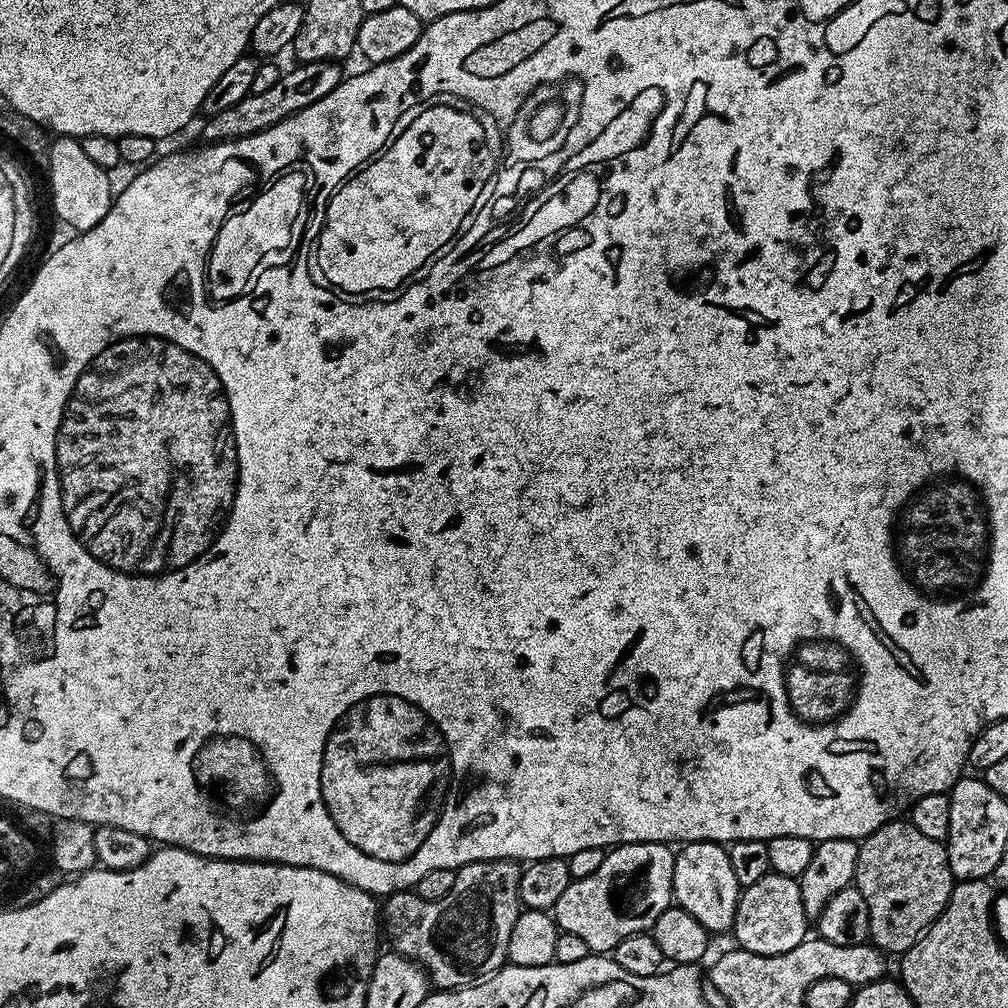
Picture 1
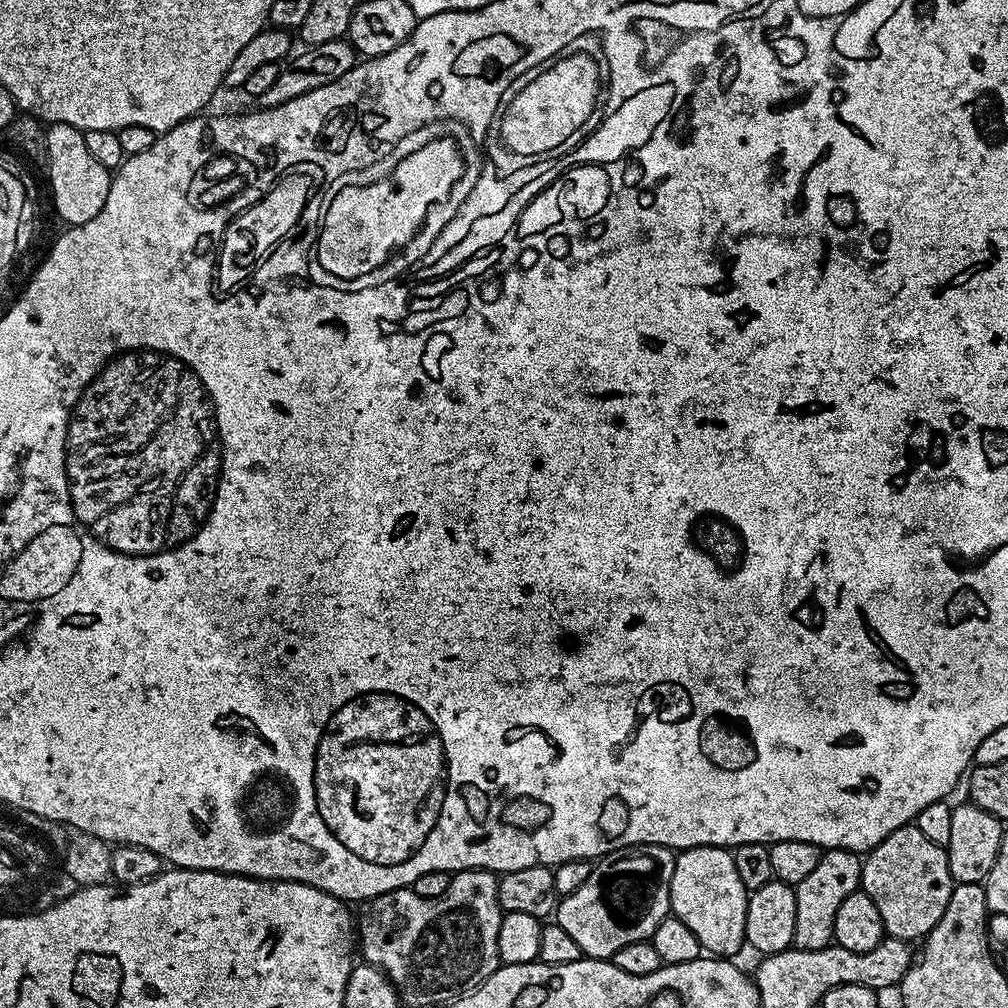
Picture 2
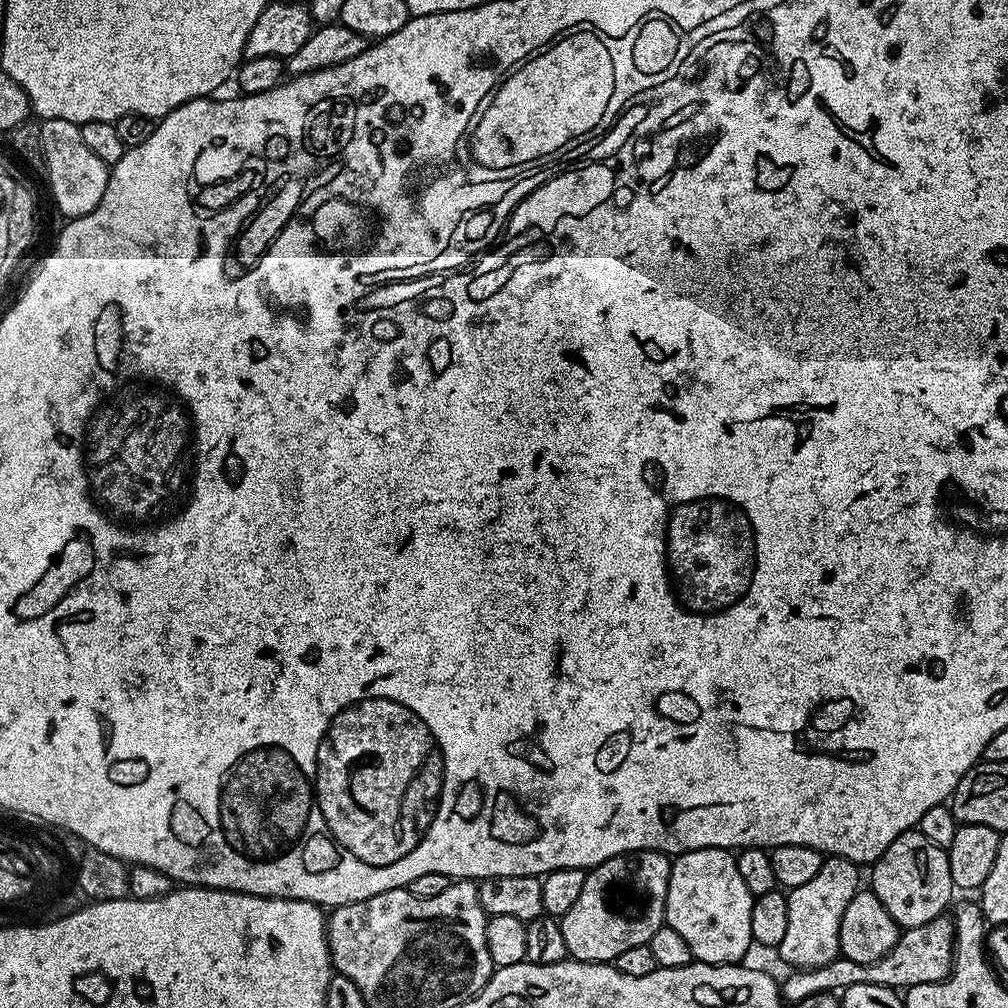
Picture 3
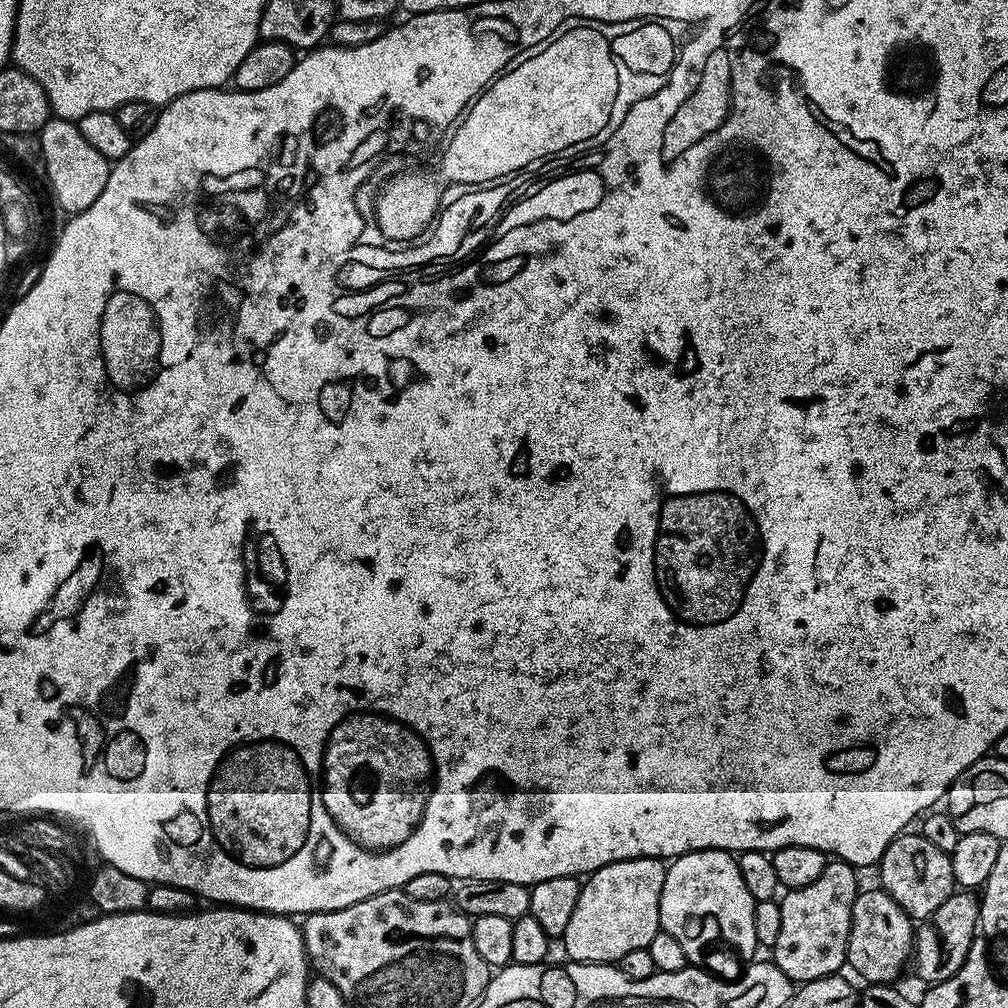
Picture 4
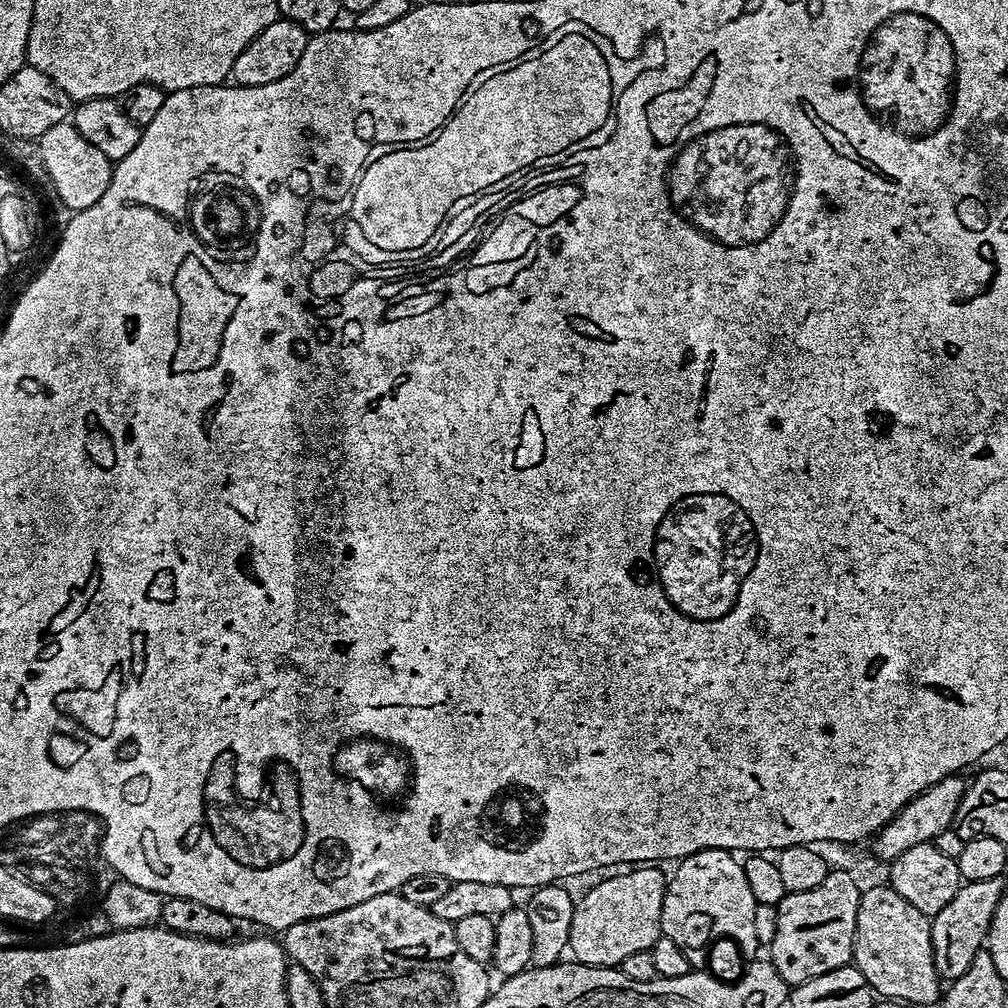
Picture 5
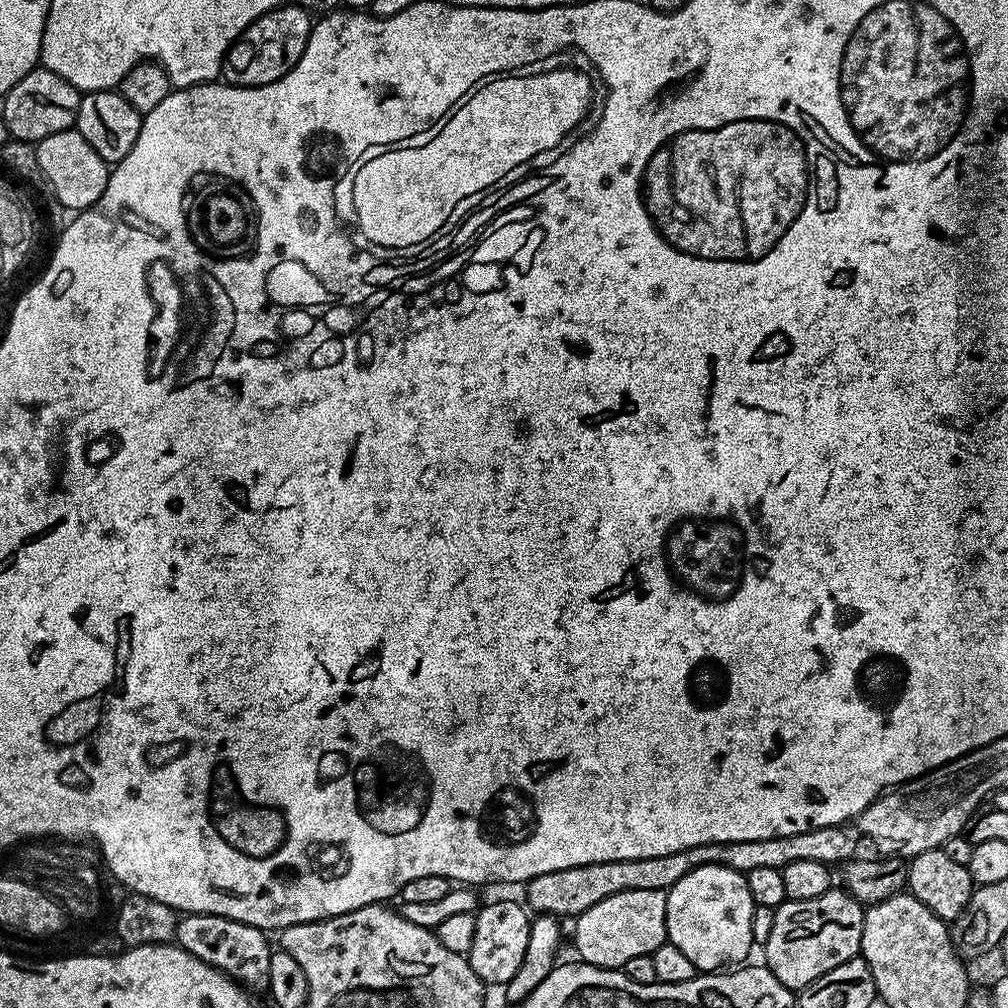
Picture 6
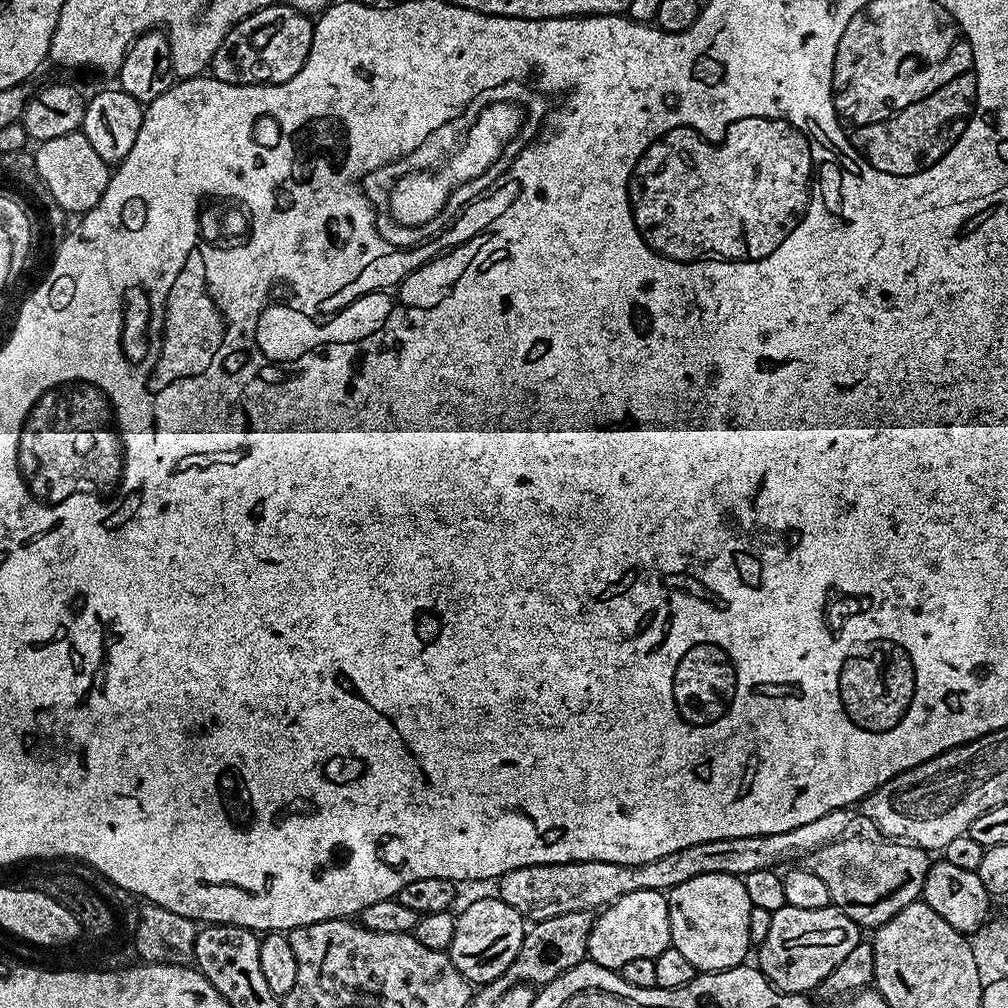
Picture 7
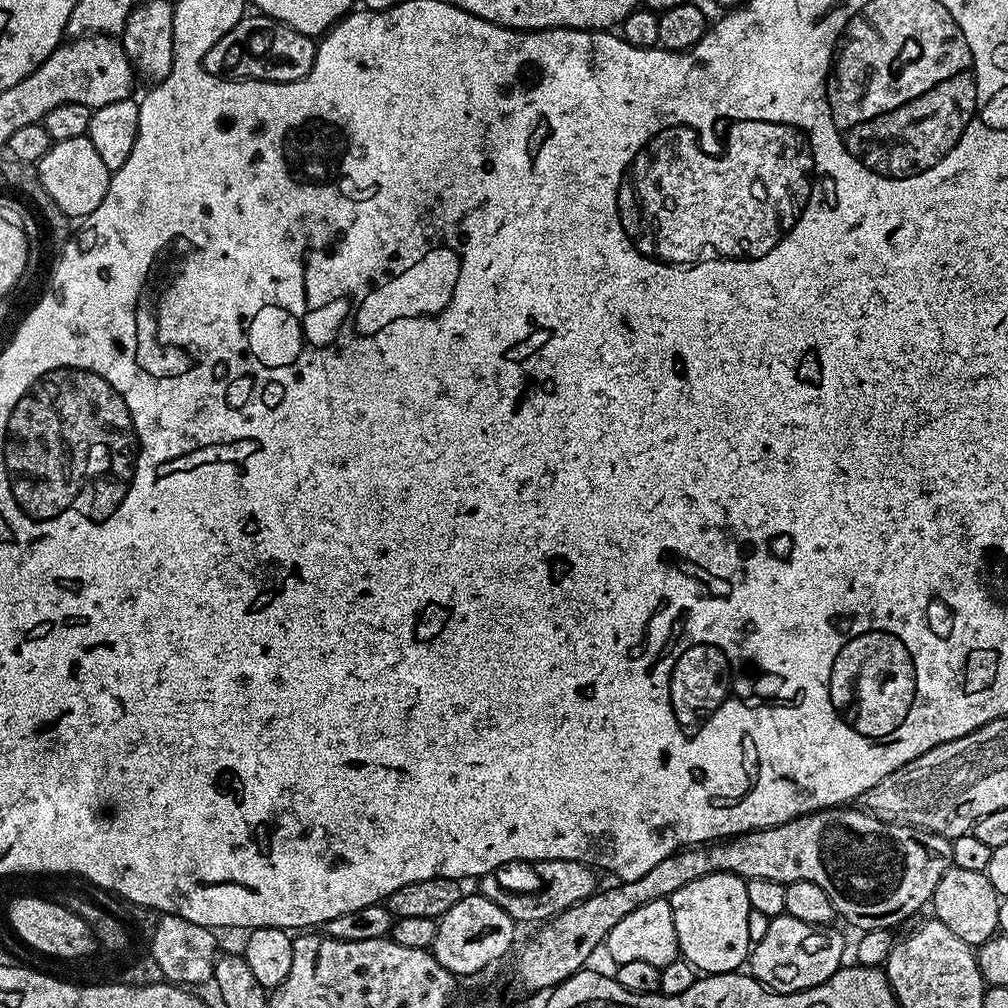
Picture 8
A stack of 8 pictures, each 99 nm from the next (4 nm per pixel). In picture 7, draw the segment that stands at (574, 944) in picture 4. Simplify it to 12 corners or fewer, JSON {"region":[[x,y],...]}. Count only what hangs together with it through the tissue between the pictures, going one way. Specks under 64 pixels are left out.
{"region":[[634,890],[593,919],[587,959],[619,970],[672,947],[668,898]]}

